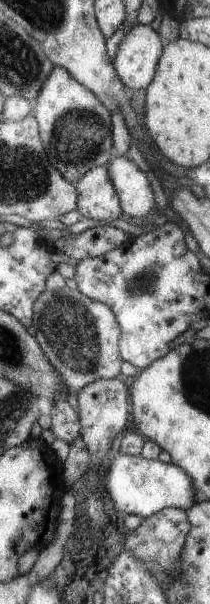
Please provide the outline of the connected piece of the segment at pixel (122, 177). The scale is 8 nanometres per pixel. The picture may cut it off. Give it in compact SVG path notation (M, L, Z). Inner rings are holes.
M123 156L111 159L106 167L123 212L135 218L147 216L155 207L155 192L147 174Z

